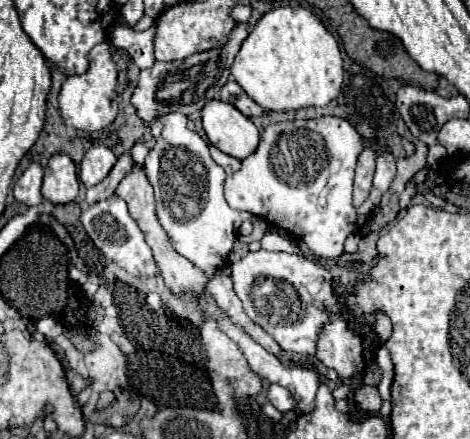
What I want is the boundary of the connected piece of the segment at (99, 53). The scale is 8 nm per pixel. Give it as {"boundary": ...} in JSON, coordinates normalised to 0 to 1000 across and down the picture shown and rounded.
{"boundary":[[[219,96],[189,118],[189,159],[177,173],[147,173],[134,187],[126,214],[126,251],[134,278],[151,292],[181,296],[181,301],[202,301],[232,287],[249,264],[249,251],[240,241],[245,205],[249,205],[249,146],[240,137],[232,100]]]}

